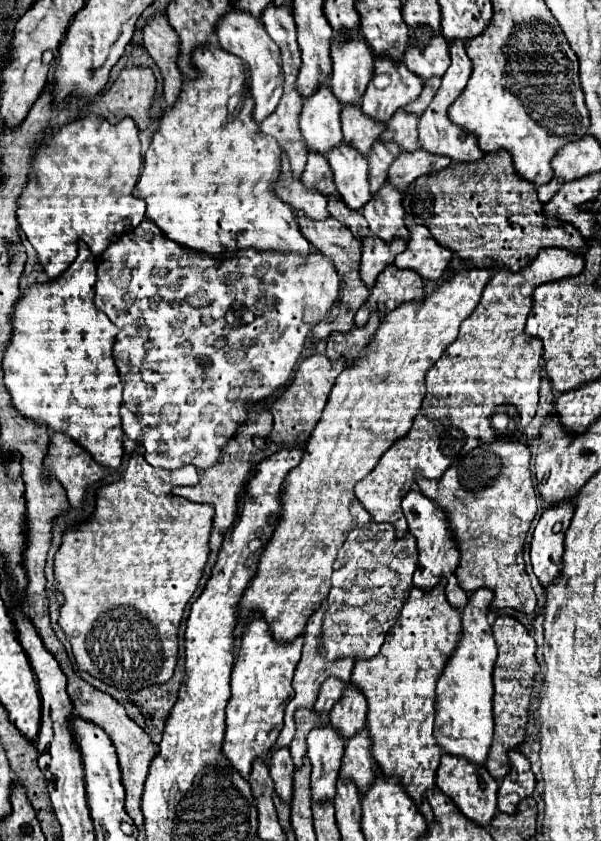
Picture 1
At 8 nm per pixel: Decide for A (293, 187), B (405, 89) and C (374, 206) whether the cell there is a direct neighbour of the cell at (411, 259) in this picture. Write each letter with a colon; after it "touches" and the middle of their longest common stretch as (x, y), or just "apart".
A: apart
B: apart
C: touches (408, 229)

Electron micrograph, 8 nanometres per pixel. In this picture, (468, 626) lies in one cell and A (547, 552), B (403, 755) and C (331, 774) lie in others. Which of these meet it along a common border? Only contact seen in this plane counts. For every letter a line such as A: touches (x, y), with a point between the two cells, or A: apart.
A: apart
B: touches (437, 683)
C: apart

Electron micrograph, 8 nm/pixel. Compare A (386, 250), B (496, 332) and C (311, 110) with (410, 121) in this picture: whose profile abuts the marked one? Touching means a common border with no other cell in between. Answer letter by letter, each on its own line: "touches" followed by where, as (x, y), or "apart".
A: apart
B: apart
C: apart

